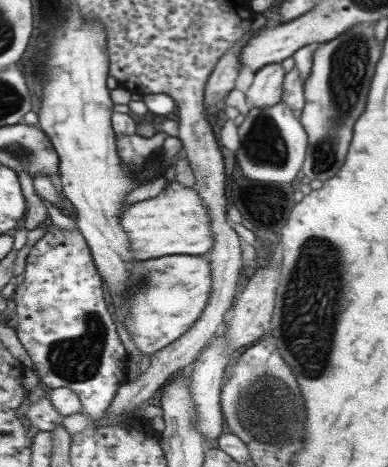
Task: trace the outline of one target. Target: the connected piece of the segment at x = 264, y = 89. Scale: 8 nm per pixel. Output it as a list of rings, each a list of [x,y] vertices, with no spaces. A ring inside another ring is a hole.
[[[283,64],[265,65],[254,72],[253,83],[245,96],[255,108],[269,108],[280,102],[284,94],[284,80],[287,73]]]

